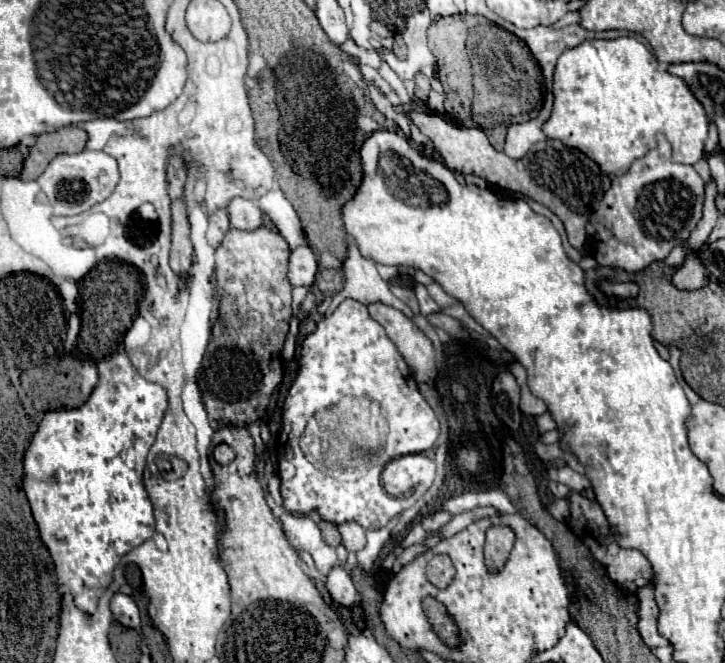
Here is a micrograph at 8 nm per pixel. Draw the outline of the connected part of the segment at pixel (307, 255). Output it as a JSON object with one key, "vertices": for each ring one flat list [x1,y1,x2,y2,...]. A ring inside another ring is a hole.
{"vertices":[[298,247,290,253,290,263,288,263,288,279,292,285,304,285,310,287,316,277,316,255,314,251,306,247]]}

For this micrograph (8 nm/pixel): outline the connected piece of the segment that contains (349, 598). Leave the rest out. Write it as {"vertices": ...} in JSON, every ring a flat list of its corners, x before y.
{"vertices":[[334,567,328,573,326,589,328,589,330,597,334,599,334,603,338,603,338,605,352,607,356,601,356,587,350,579,350,573,344,567]]}

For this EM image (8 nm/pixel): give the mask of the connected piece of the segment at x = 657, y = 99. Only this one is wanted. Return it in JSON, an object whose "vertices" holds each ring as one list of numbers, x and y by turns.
{"vertices":[[620,37,620,39,612,39,612,41,604,41,604,39,584,41,582,45,578,45,578,47,574,47,574,49,570,49,570,51,566,51,566,53,560,55,558,65,556,65,556,73,554,73,554,111,552,111,552,117,544,123,542,129,544,129,544,133,550,139,558,139,558,141,562,141,568,147,574,147,574,149,580,149,582,153,586,153,592,161,598,163,598,167,606,175,614,177,614,175,626,173,626,169,632,165,634,159,644,157,650,149,654,149,656,135,664,135,668,139,668,143,672,145,672,161,694,165,696,161,700,161,700,157,704,157,704,141,708,137,708,119,706,119,706,113,704,113,702,105,696,101,696,97,692,95,692,91,686,87,686,83,680,77,670,75,668,71,660,71,656,57,650,53,650,49,644,43,640,43,634,37]]}

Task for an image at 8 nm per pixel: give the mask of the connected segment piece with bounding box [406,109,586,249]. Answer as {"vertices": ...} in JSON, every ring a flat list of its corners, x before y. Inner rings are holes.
{"vertices":[[412,109,412,111,406,111,406,117,424,133,430,137,430,141,434,143,436,151,442,155,444,163,448,169,452,171,460,171,464,175,468,173,474,173,482,179,486,179,488,183,492,185,498,185,502,189,508,189,508,191,516,191,516,193,522,193,542,205,546,205,554,215,560,217,560,221,564,223,566,227,566,233,568,233,568,241,572,247,576,249,582,249,584,241,586,241,586,231,584,231,584,225,586,225,586,217,582,217,580,213,576,211,570,211,564,201,560,197,554,197,554,193,550,193,550,189,542,189,540,185,534,185,534,179,530,177,530,171,528,171,528,165,526,161,522,159,512,159,508,157,506,153,500,153,496,151,486,133,478,127,472,127,472,129,462,129,462,127,456,127,448,121,444,121,440,115,436,113,428,113,428,111,422,111,422,109]]}

